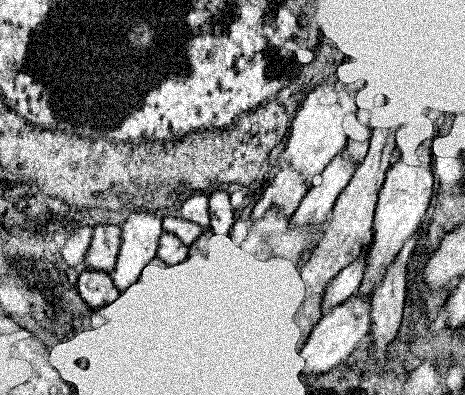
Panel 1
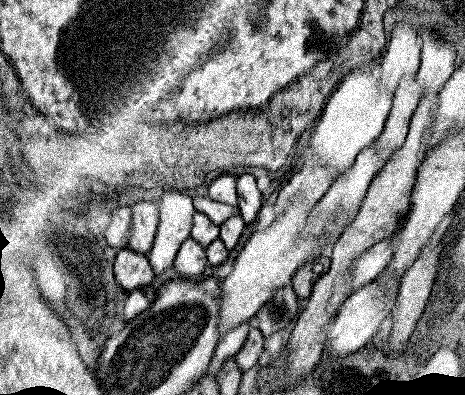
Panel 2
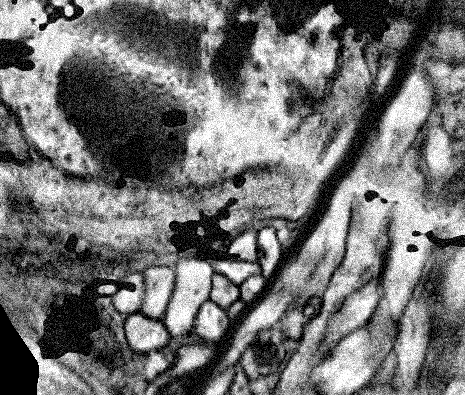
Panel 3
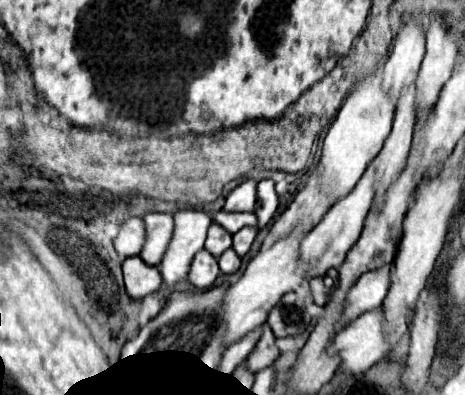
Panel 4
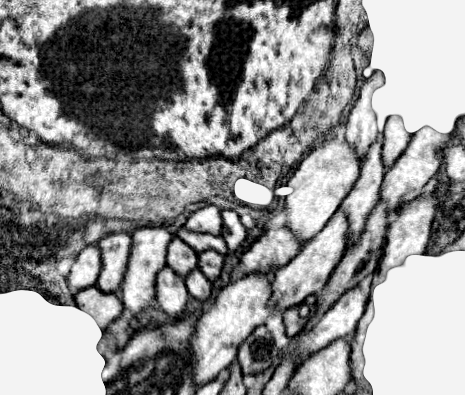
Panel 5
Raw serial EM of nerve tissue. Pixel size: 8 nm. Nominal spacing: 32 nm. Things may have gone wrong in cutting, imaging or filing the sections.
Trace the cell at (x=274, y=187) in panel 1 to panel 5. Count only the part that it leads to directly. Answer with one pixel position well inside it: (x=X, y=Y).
(x=272, y=253)

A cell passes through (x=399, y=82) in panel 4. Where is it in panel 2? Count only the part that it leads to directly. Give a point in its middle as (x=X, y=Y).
(x=403, y=60)

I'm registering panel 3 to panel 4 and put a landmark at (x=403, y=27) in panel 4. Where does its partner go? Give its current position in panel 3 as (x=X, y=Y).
(x=383, y=72)

